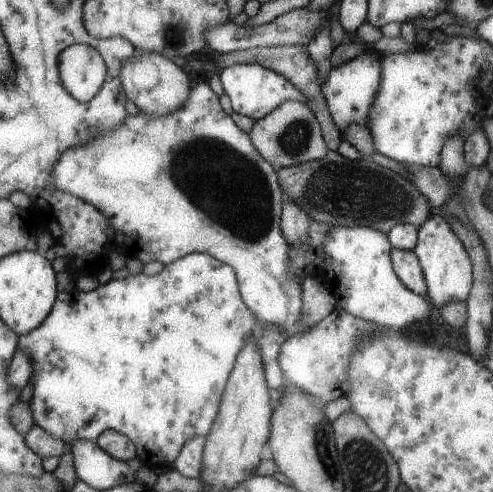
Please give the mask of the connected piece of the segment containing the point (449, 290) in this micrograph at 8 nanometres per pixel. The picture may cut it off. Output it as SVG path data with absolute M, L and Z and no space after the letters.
M436 213L428 223L419 227L417 245L413 251L420 257L431 303L438 309L444 304L466 302L470 298L473 288L473 260L465 247L461 237L453 231L452 225Z

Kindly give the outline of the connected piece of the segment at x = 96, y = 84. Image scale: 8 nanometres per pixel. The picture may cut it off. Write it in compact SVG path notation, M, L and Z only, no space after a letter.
M72 44L61 52L60 69L66 90L76 100L86 103L98 94L107 66L96 48Z

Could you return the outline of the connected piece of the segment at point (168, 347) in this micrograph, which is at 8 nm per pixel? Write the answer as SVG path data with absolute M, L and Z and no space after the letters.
M194 253L167 264L162 272L152 276L145 273L130 274L124 279L112 279L106 284L98 285L96 289L83 292L75 286L59 292L58 300L53 310L40 327L20 337L20 347L26 350L30 360L34 358L30 383L33 384L33 394L30 399L30 410L34 416L34 425L45 428L54 438L62 440L68 448L74 440L96 441L101 432L106 429L116 430L128 436L140 450L140 460L156 471L163 471L172 467L174 460L181 454L182 448L194 438L205 436L213 428L221 399L224 398L225 387L228 386L229 375L236 366L237 356L242 348L249 343L249 339L256 333L259 326L257 314L245 304L237 282L237 274L228 264L206 253Z

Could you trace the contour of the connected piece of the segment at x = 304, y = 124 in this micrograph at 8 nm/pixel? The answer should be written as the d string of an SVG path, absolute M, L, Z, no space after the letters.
M287 100L264 119L255 121L249 135L258 152L261 152L275 169L322 160L329 151L316 115L306 103L300 101Z

